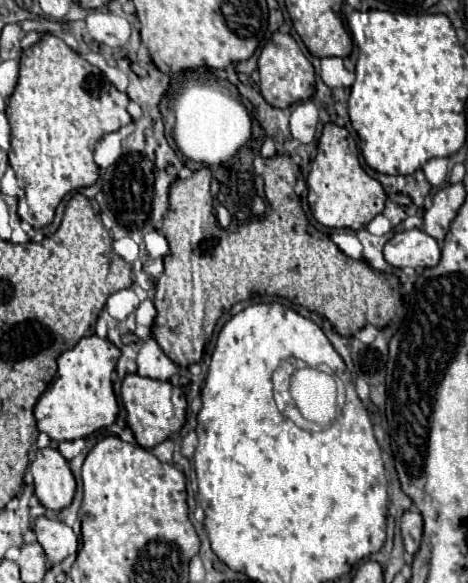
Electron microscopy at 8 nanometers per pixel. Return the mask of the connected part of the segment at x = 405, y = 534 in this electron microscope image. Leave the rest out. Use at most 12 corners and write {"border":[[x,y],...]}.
{"border":[[413,509],[401,517],[405,551],[413,555],[423,535],[423,519]]}

